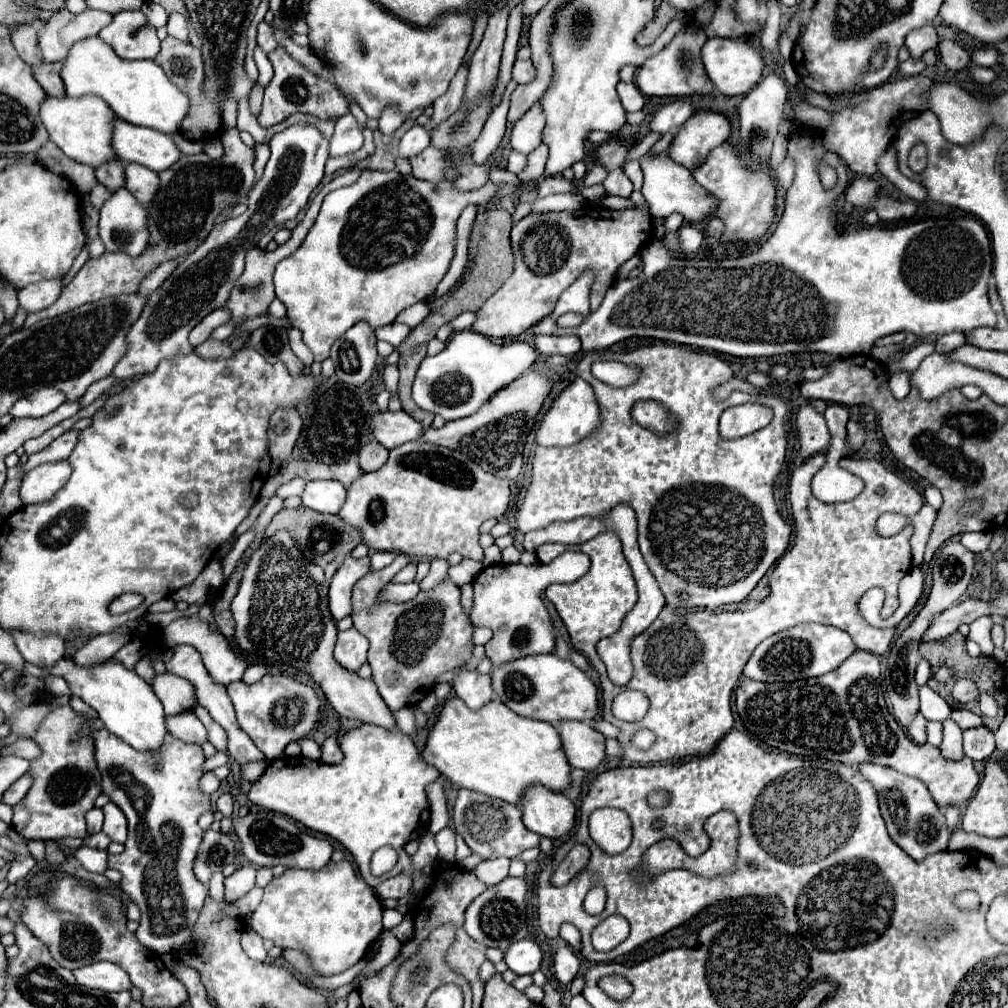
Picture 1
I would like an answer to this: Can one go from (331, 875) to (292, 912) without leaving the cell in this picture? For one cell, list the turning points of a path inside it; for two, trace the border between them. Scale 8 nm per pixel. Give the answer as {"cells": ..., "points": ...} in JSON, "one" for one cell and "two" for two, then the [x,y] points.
{"cells":"one","points":[[311,896]]}

